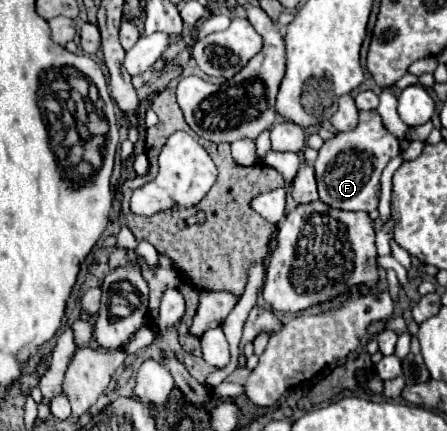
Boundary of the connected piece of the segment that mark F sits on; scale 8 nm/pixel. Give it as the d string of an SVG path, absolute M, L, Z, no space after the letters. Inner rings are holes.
M376 110L360 112L360 122L352 132L340 132L326 140L314 162L316 182L320 200L336 210L350 212L372 212L378 206L380 174L386 164L398 156L398 140L384 128L382 118Z

